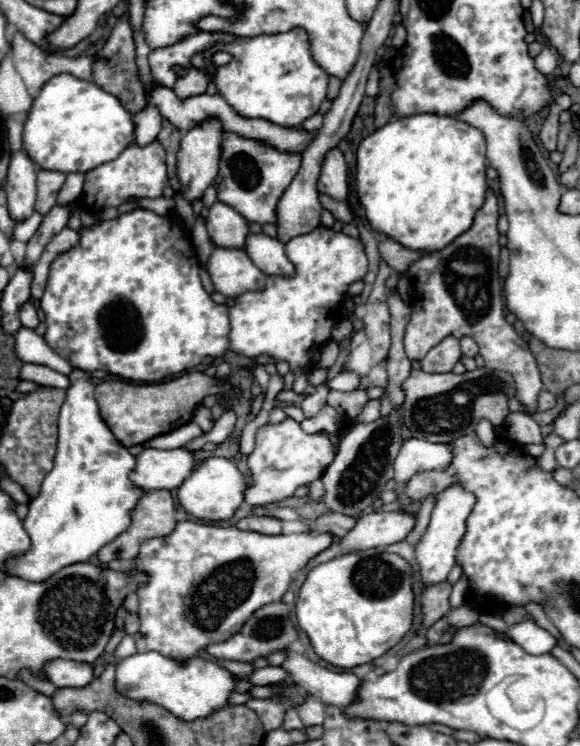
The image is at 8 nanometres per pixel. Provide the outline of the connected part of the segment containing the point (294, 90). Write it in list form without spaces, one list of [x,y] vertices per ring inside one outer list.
[[[301,28],[285,34],[263,34],[251,40],[217,44],[205,50],[205,58],[209,60],[215,50],[233,54],[233,60],[227,66],[215,70],[215,86],[221,90],[225,100],[245,118],[265,118],[273,124],[295,128],[305,118],[317,114],[319,104],[325,100],[329,76],[311,58],[307,34]]]

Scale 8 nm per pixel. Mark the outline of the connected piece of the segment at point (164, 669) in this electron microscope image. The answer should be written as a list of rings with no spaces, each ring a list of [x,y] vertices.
[[[159,652],[133,654],[117,662],[117,690],[135,700],[149,700],[167,708],[181,720],[207,718],[213,712],[229,704],[231,692],[235,692],[237,678],[213,660],[193,656],[189,660],[173,660]]]

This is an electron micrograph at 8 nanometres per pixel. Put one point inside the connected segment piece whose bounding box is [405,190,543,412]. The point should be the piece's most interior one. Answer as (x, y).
(476, 309)

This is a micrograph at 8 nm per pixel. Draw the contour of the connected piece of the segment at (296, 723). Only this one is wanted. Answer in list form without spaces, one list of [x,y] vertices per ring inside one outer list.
[[[295,708],[287,710],[287,714],[285,714],[285,722],[283,722],[283,728],[285,728],[285,730],[303,730],[301,718],[297,716],[297,710],[295,710]]]

